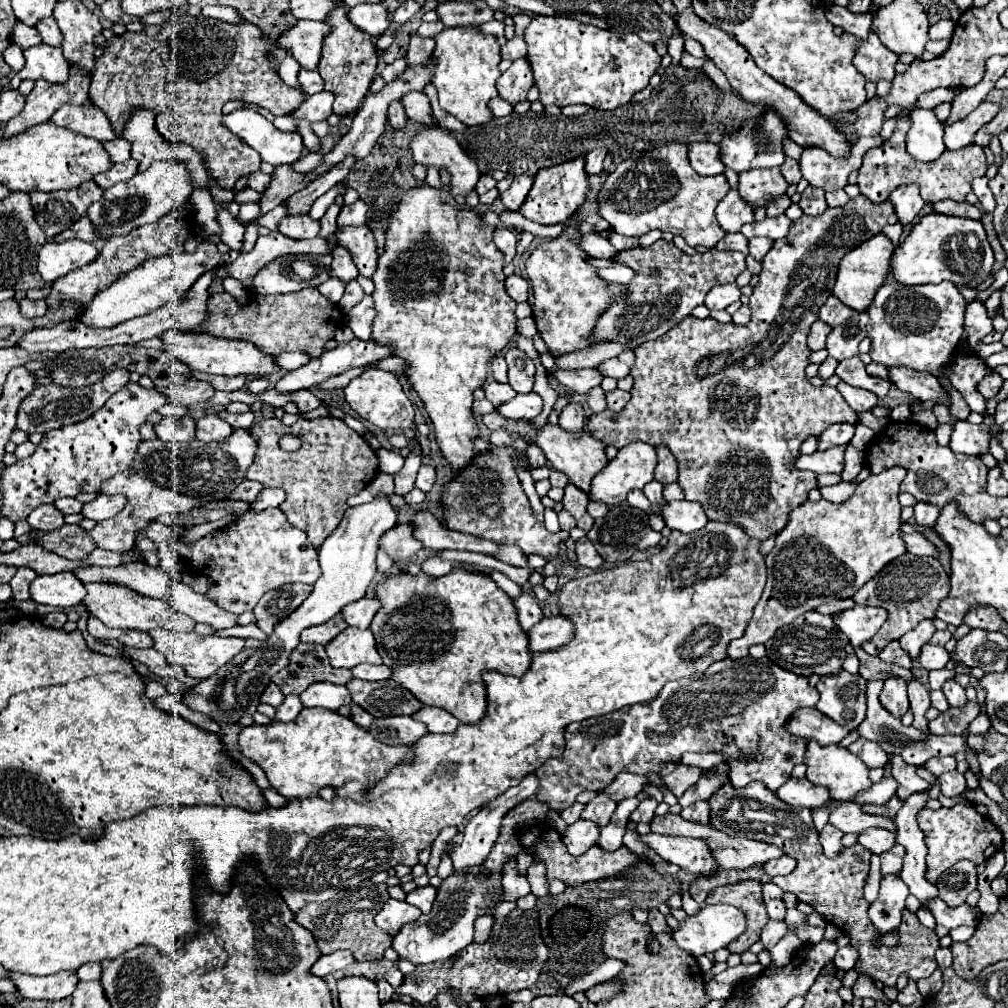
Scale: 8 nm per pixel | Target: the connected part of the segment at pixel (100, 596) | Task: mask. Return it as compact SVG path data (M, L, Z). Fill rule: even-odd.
M84 583L86 597L84 605L90 611L90 615L98 617L106 627L120 627L120 629L138 629L138 631L150 631L154 627L164 627L172 631L192 631L196 621L190 621L184 613L176 613L166 601L150 599L140 593L136 593L130 587L114 585L114 583Z

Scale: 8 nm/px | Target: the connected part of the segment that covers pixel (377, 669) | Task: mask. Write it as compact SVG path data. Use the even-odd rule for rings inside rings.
M368 663L354 667L352 673L356 679L364 679L364 681L386 681L392 677L392 671L386 665L368 665Z

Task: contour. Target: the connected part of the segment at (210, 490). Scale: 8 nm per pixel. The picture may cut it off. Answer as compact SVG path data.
M236 429L228 439L210 443L202 443L198 439L192 443L166 443L162 439L142 441L130 469L110 477L100 487L100 493L106 495L122 493L128 499L126 507L116 517L96 523L88 535L100 549L126 553L134 547L136 533L158 515L184 513L204 503L226 499L226 493L244 481L244 473L252 465L254 453L256 441L246 429Z

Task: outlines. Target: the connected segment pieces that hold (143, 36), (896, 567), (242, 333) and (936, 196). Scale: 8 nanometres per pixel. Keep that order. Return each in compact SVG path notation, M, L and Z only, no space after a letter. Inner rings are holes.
M176 15L176 17L170 17L168 23L144 27L140 33L126 31L124 35L114 35L112 39L108 39L106 53L96 59L96 75L92 75L88 97L96 107L100 107L108 115L114 127L114 133L118 135L128 123L132 107L152 109L156 113L158 133L164 139L168 139L172 145L188 143L192 149L196 149L202 155L210 177L216 179L216 183L222 189L232 191L234 183L242 175L248 175L260 169L262 159L258 157L258 153L244 147L244 143L232 137L228 129L222 129L220 119L222 119L224 103L234 99L254 101L256 105L266 107L276 117L280 117L280 115L292 113L304 101L304 93L298 87L286 85L280 79L278 71L270 67L268 55L274 53L276 49L278 49L276 41L266 37L262 29L258 29L256 25L244 19L240 23L226 23L212 17L204 17L204 15L198 15L198 17Z
M902 553L900 557L896 557L876 577L862 585L862 589L858 589L858 593L854 593L852 597L858 605L874 605L888 611L888 619L878 629L878 633L862 643L864 651L868 655L878 655L890 641L900 639L906 631L914 629L922 619L934 619L940 601L944 601L948 595L948 575L934 557L918 557L912 553Z
M302 289L288 295L250 295L248 303L240 307L230 293L210 295L208 319L202 327L204 333L212 333L224 339L242 339L256 345L262 353L304 351L310 359L316 359L324 351L324 343L334 337L334 331L344 325L344 315L338 305L330 305L316 289Z
M898 117L892 137L888 141L884 141L880 147L874 147L874 149L864 153L864 163L862 163L860 175L858 175L860 193L864 197L868 197L870 201L880 203L880 201L886 201L890 197L892 189L896 189L898 185L918 181L922 199L926 203L934 203L934 201L942 201L942 199L964 201L966 193L970 191L972 179L982 177L986 173L988 165L986 165L986 155L984 155L982 147L972 143L972 145L966 145L966 147L956 149L956 151L946 149L940 155L940 159L924 163L924 161L916 161L906 151L906 133L908 133L908 129L910 129L910 119L908 117Z

